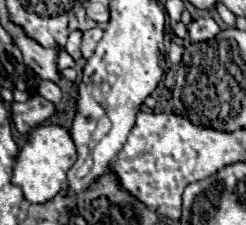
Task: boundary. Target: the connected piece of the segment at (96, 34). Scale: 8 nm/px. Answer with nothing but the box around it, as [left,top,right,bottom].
[81,28,103,58]

